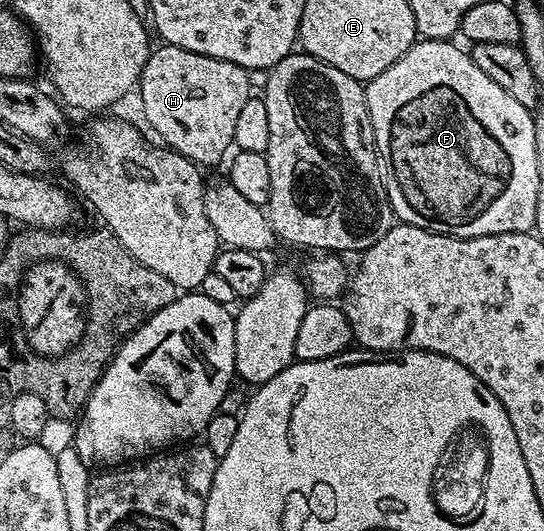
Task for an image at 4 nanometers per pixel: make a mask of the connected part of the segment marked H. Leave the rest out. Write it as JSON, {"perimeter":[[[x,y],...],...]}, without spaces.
{"perimeter":[[[162,44],[159,47],[159,50],[158,47],[151,49],[142,81],[136,87],[137,93],[142,93],[142,114],[169,149],[197,162],[199,167],[214,166],[234,146],[240,108],[252,96],[251,71],[228,60],[200,56],[200,52],[188,52],[179,46]]]}

